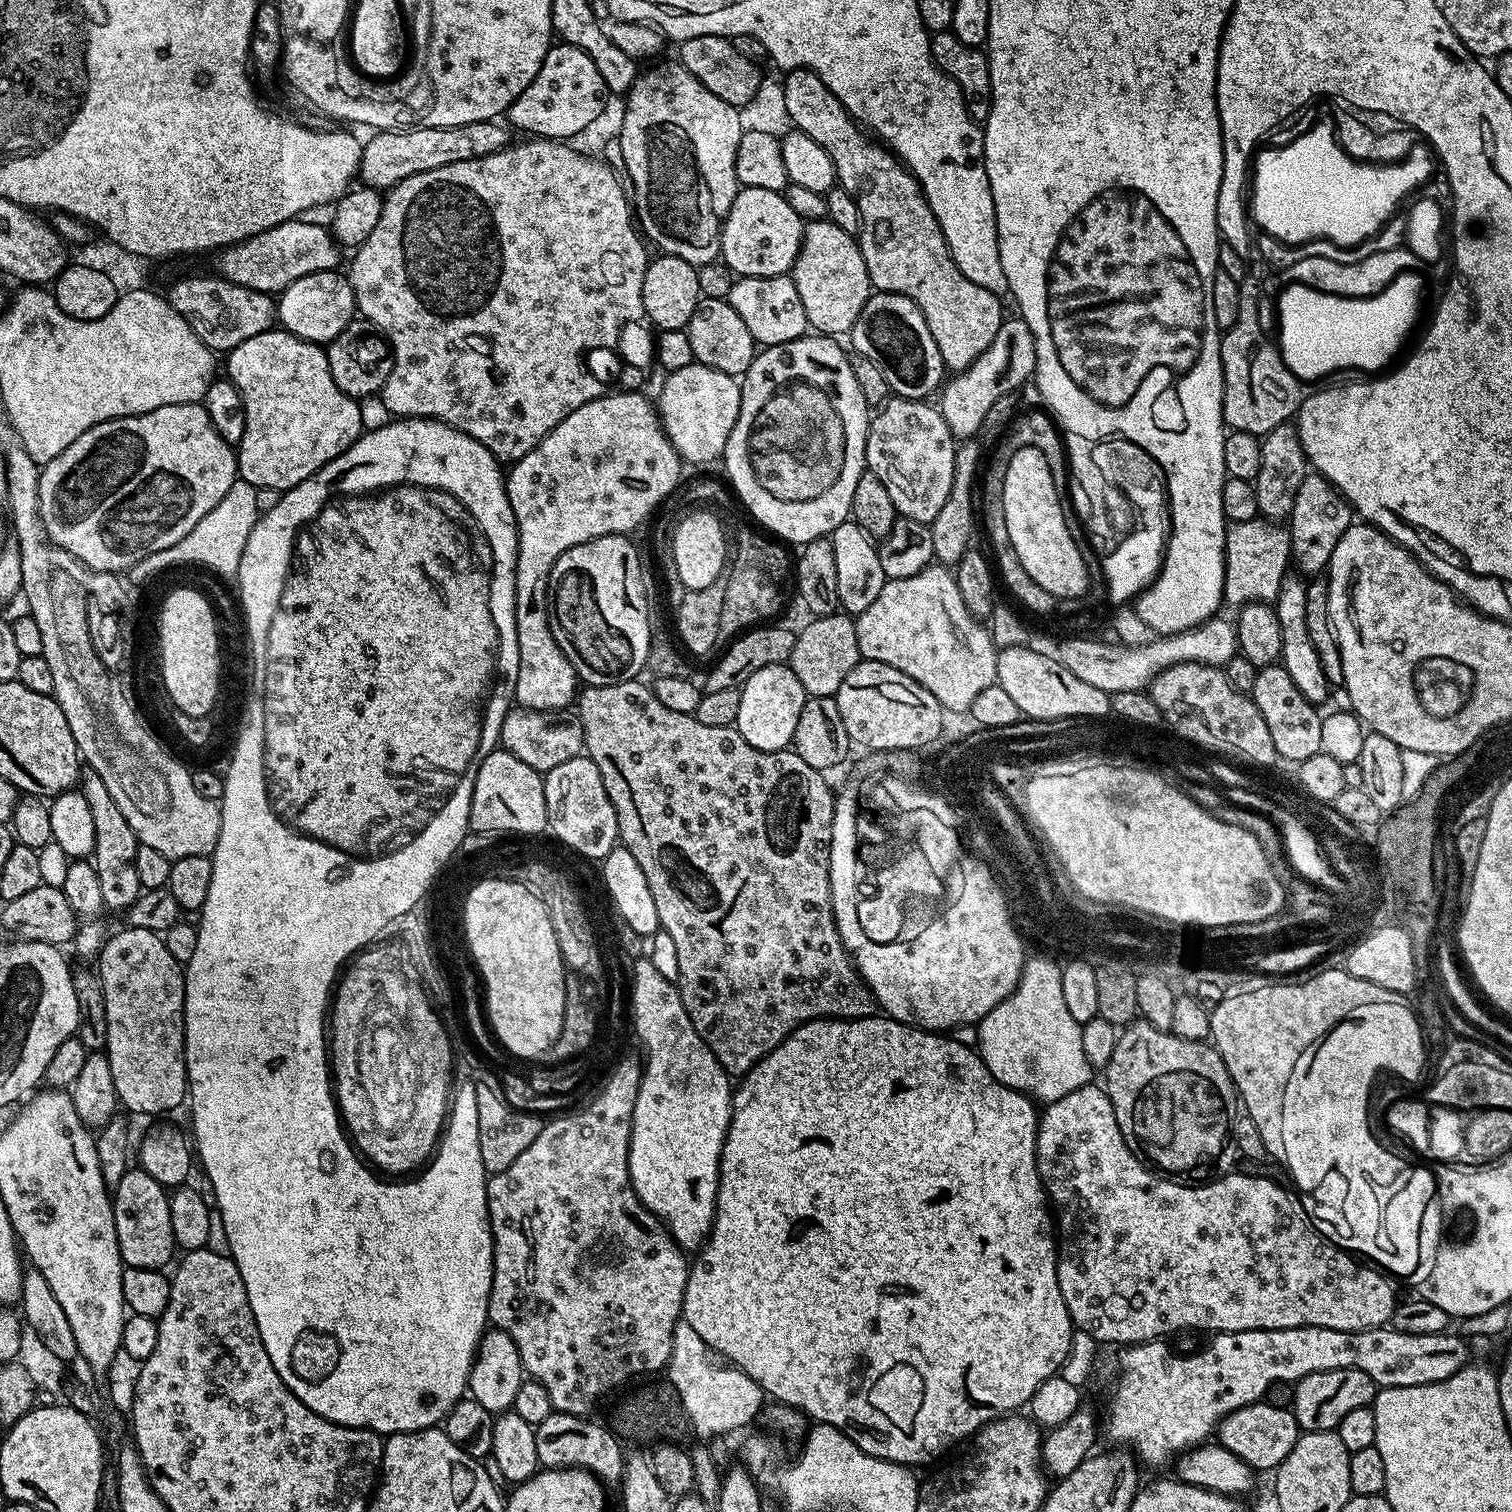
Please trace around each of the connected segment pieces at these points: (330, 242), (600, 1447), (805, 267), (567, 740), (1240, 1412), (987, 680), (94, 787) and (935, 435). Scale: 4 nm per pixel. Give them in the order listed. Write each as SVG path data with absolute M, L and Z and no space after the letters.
M308 218L287 220L262 234L252 236L241 244L230 244L219 253L220 268L218 275L224 280L250 290L269 294L279 294L290 282L306 278L306 274L330 272L340 260L341 245L327 227L311 224Z
M552 1411L541 1424L535 1425L536 1430L536 1449L540 1464L544 1468L584 1468L587 1472L593 1472L595 1476L600 1477L601 1481L608 1480L619 1481L624 1475L624 1464L626 1452L620 1449L621 1441L618 1439L611 1427L595 1424L592 1418L566 1414L565 1412Z
M827 218L805 223L804 240L790 275L794 286L798 286L809 329L833 338L843 337L843 332L851 333L858 314L862 314L862 306L866 306L874 291L857 237L838 230Z
M513 706L508 709L502 722L499 747L505 752L514 754L514 758L522 758L526 766L530 766L541 774L554 770L554 766L562 766L562 762L570 762L570 758L581 755L585 751L584 728L575 715L567 711L535 712L529 708Z
M1269 1402L1247 1404L1225 1416L1218 1425L1218 1442L1230 1454L1238 1454L1253 1470L1275 1470L1284 1461L1286 1454L1294 1450L1294 1442L1302 1431L1296 1422L1296 1413L1287 1407L1279 1408Z
M933 562L913 577L885 579L882 594L878 594L878 598L874 598L874 602L870 602L870 606L855 617L855 621L861 657L894 666L894 670L902 670L902 674L926 686L926 690L938 698L943 709L968 712L974 698L978 698L986 686L996 683L998 649L989 629L978 622L970 610L966 610L966 602L962 602L955 575L941 563Z
M85 767L78 781L79 791L84 793L86 803L90 805L90 815L94 818L94 850L92 856L98 874L98 883L102 890L102 902L105 909L123 913L142 893L138 882L138 870L134 870L134 854L140 841L136 839L134 830L130 830L130 822L118 810L118 802L114 802L110 790L106 790L106 782L98 778L93 768Z
M889 395L869 419L864 462L867 471L873 472L878 482L886 486L887 492L890 493L890 502L894 502L900 516L930 525L945 505L946 498L950 497L958 441L953 436L950 426L946 426L946 418L942 418L939 407L935 403L928 403L932 402L927 399L911 400L905 396Z

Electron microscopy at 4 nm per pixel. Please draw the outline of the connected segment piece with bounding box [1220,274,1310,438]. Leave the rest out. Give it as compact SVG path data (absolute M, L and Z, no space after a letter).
M1245 275L1240 281L1240 297L1238 298L1238 318L1234 318L1234 326L1230 329L1232 344L1221 343L1222 378L1224 393L1222 394L1222 410L1224 423L1233 432L1245 432L1261 438L1267 436L1274 426L1289 423L1300 411L1302 402L1310 395L1310 388L1305 381L1299 380L1286 366L1279 347L1270 341L1260 319L1262 307L1262 280L1258 275Z

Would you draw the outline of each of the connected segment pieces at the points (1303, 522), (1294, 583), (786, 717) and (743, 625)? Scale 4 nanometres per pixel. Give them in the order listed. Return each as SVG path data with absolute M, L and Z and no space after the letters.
M1309 471L1302 478L1302 486L1298 486L1298 494L1294 494L1292 514L1286 521L1292 538L1292 560L1295 567L1304 574L1323 573L1334 554L1334 546L1338 546L1338 538L1346 534L1353 522L1354 513L1344 495L1319 472Z
M1289 570L1284 573L1282 586L1278 586L1274 607L1280 633L1282 634L1282 650L1280 651L1279 663L1286 670L1286 674L1290 674L1291 680L1294 681L1294 686L1298 686L1298 690L1302 690L1304 697L1311 704L1320 706L1323 705L1323 700L1327 701L1329 699L1330 685L1326 674L1322 674L1322 662L1318 662L1318 654L1314 650L1314 642L1310 642L1310 630L1306 630L1306 594L1308 593L1308 585L1309 581L1299 571Z
M775 664L758 670L758 674L750 674L748 681L740 688L740 697L742 702L738 705L738 718L734 725L736 731L758 750L785 751L792 743L794 730L798 730L798 718L806 699L802 682L798 682L792 667Z
M744 528L736 540L734 536L734 553L726 572L726 602L722 602L720 635L724 638L735 637L741 630L771 621L768 619L780 608L780 587L784 584L784 575L790 572L789 549L783 543L756 532Z

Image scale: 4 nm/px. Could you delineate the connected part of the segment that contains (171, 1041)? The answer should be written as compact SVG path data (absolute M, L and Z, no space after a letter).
M127 926L121 927L121 932L116 932L107 937L104 942L104 949L98 957L98 975L102 982L102 990L106 998L106 1030L108 1031L108 1046L106 1055L110 1062L110 1074L114 1074L114 1090L117 1101L124 1104L132 1112L141 1112L144 1116L156 1116L159 1112L172 1112L180 1103L185 1103L188 1096L188 1071L184 1065L184 973L182 964L175 960L170 954L167 946L164 945L164 937L159 932L152 932L150 929L136 929Z

